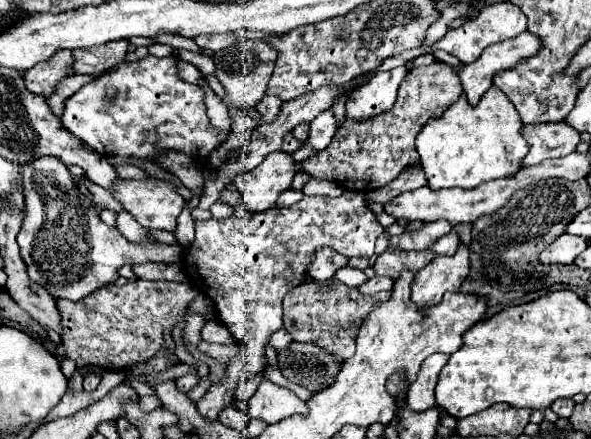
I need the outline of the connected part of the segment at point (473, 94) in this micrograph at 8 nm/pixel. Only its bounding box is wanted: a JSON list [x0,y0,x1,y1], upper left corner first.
[459,31,541,105]

